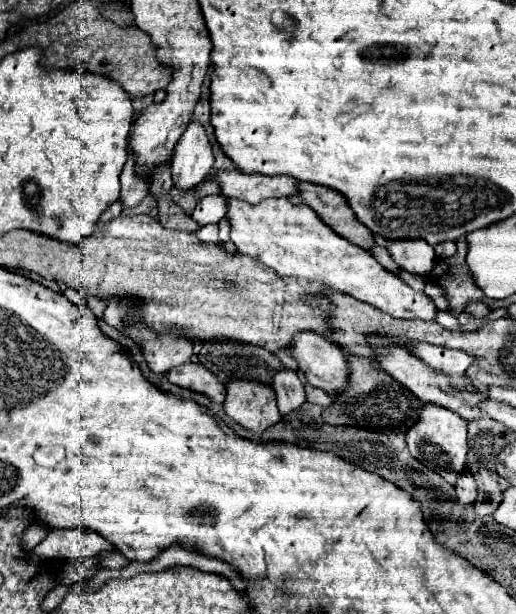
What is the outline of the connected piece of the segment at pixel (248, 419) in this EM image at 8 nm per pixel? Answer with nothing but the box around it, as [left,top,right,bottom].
[223,380,281,436]

